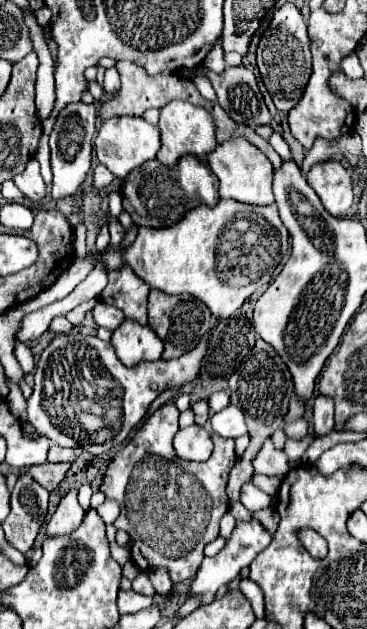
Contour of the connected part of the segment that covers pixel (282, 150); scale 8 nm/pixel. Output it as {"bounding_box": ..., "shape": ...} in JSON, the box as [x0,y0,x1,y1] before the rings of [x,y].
{"bounding_box":[270,133,292,161],"shape":[[[274,133],[274,135],[270,137],[270,145],[276,149],[276,153],[282,157],[282,161],[290,161],[290,159],[292,159],[292,151],[290,151],[288,143],[282,139],[280,133]]]}

